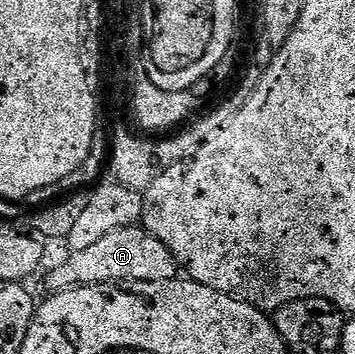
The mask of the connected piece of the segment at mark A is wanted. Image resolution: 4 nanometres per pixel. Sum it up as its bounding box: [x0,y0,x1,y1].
[68,227,178,285]

